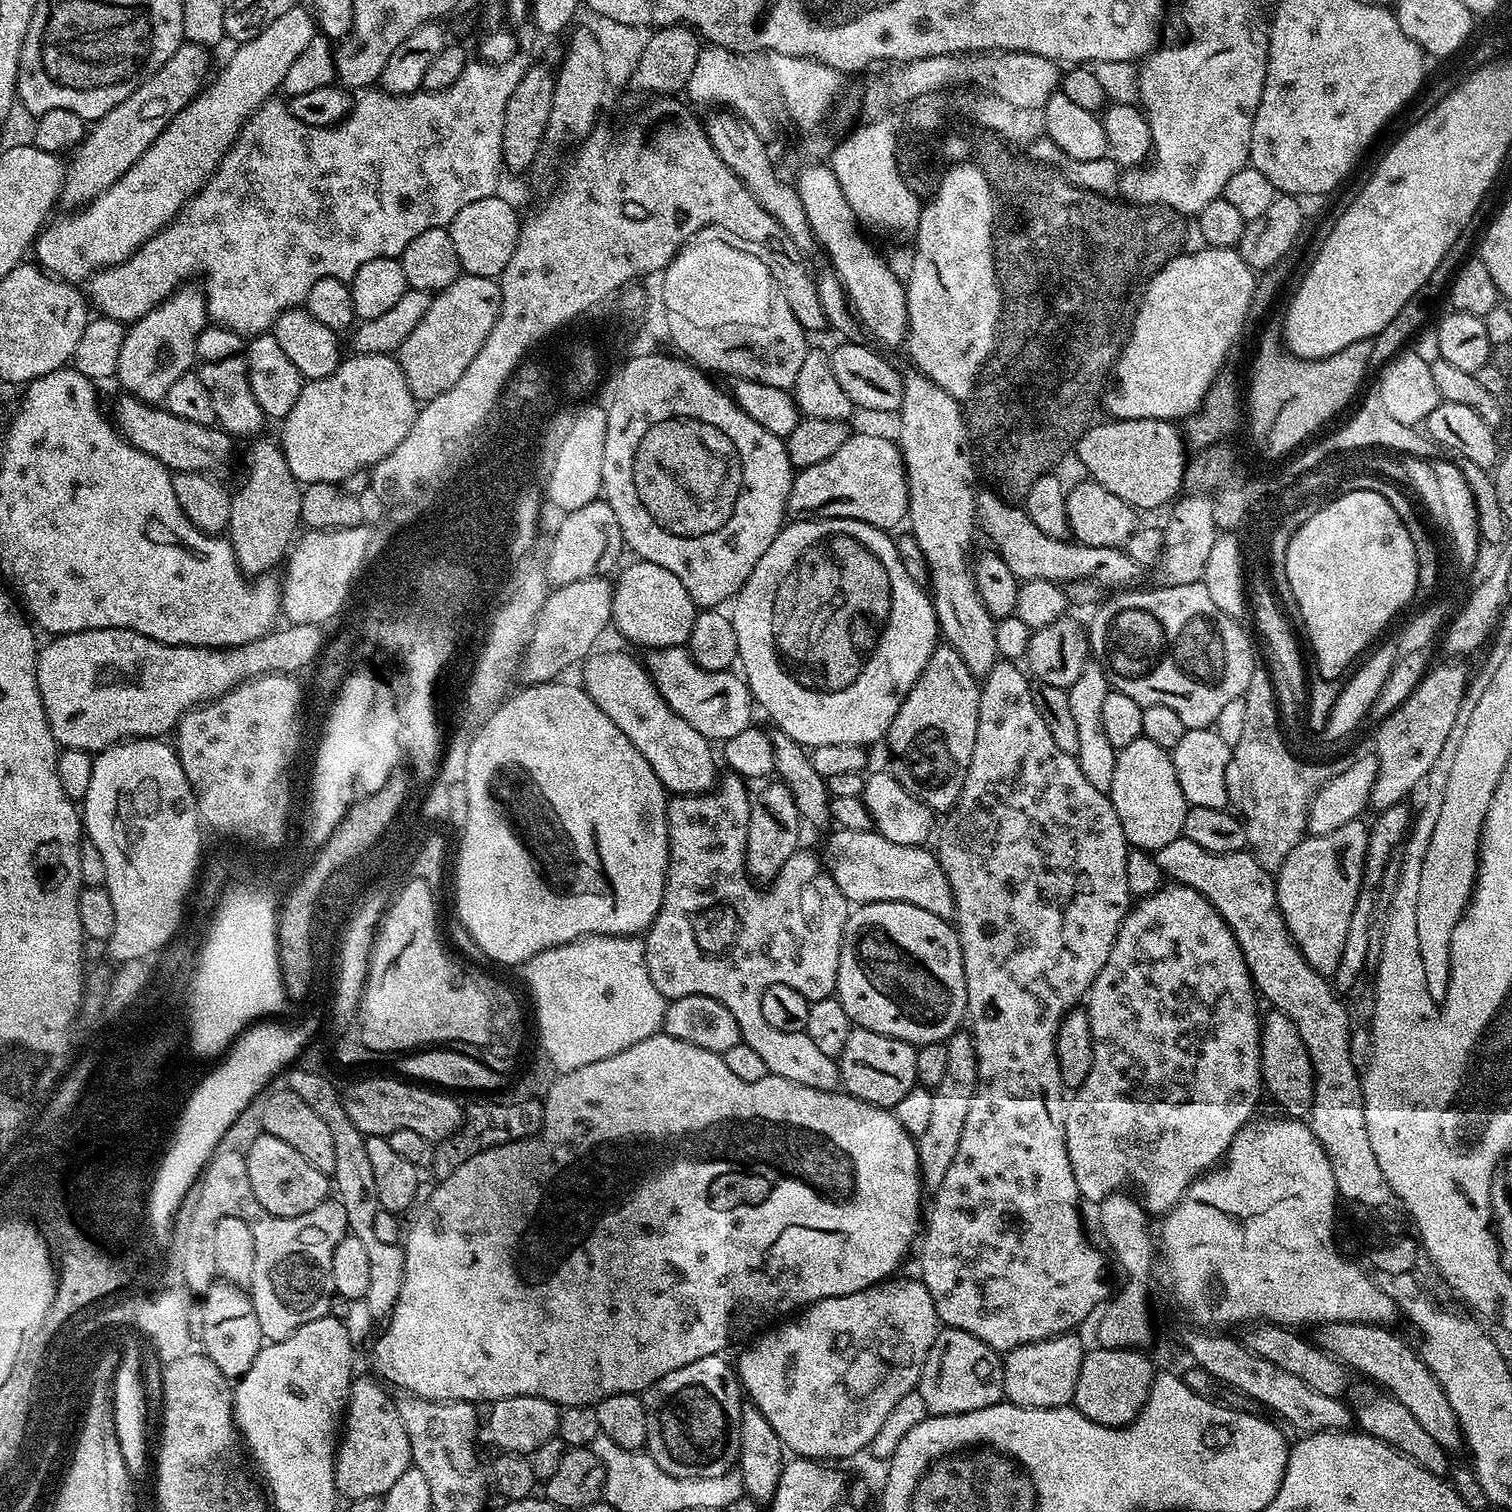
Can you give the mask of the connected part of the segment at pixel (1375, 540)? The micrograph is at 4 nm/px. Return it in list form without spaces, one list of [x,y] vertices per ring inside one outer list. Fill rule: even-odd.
[[[1361,486],[1353,487],[1351,490],[1353,492],[1344,492],[1341,496],[1339,493],[1329,501],[1325,512],[1315,513],[1304,525],[1297,529],[1288,544],[1286,558],[1284,559],[1286,562],[1286,588],[1302,614],[1302,622],[1308,631],[1307,643],[1316,655],[1315,667],[1320,668],[1320,676],[1324,680],[1336,680],[1344,671],[1347,673],[1357,663],[1356,655],[1395,618],[1396,611],[1399,608],[1405,607],[1407,609],[1412,603],[1412,597],[1416,595],[1416,579],[1418,578],[1416,551],[1414,550],[1414,542],[1410,542],[1410,534],[1406,531],[1406,526],[1402,526],[1402,518],[1398,518],[1394,506],[1390,506],[1390,502],[1381,492],[1371,492],[1368,487]]]

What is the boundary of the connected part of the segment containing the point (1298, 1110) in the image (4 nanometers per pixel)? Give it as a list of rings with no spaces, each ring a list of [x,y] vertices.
[[[1275,1010],[1265,1011],[1260,1025],[1260,1079],[1265,1093],[1272,1095],[1272,1100],[1281,1108],[1288,1118],[1304,1118],[1312,1111],[1314,1102],[1314,1078],[1310,1066],[1310,1054],[1306,1054],[1306,1046],[1302,1046],[1302,1038],[1298,1038],[1298,1026],[1286,1018],[1286,1014]]]

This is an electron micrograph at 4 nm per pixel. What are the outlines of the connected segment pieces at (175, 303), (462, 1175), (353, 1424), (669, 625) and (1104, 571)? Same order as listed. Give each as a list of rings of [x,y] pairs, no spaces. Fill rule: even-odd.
[[[188,282],[176,289],[150,314],[146,314],[141,320],[127,325],[122,342],[122,351],[118,354],[118,366],[116,367],[115,383],[120,383],[127,395],[143,400],[145,404],[159,405],[166,398],[170,386],[178,382],[193,367],[196,359],[196,338],[204,331],[209,323],[208,301],[204,299],[203,287]]]
[[[657,1034],[610,1058],[602,1058],[602,1062],[590,1062],[590,1066],[578,1066],[578,1070],[560,1074],[551,1086],[548,1095],[543,1097],[542,1103],[544,1105],[544,1127],[540,1129],[538,1138],[518,1140],[514,1144],[503,1144],[497,1148],[487,1148],[486,1151],[479,1152],[476,1156],[469,1156],[466,1162],[459,1164],[449,1176],[445,1176],[439,1181],[440,1185],[429,1194],[424,1209],[416,1216],[416,1221],[409,1228],[407,1225],[406,1235],[402,1240],[406,1258],[402,1290],[398,1294],[396,1305],[392,1308],[392,1315],[387,1317],[388,1329],[380,1337],[377,1335],[371,1341],[371,1344],[373,1343],[373,1370],[371,1369],[371,1371],[381,1381],[389,1380],[394,1387],[401,1388],[408,1396],[419,1396],[422,1400],[437,1402],[455,1402],[457,1400],[495,1402],[511,1396],[537,1396],[561,1406],[573,1404],[592,1406],[614,1394],[626,1394],[627,1392],[640,1394],[658,1383],[666,1374],[670,1374],[674,1370],[682,1370],[682,1366],[690,1366],[690,1362],[698,1362],[698,1358],[727,1353],[726,1350],[731,1344],[755,1337],[757,1333],[767,1329],[773,1322],[779,1321],[797,1310],[803,1310],[808,1305],[816,1304],[826,1298],[866,1290],[871,1284],[879,1284],[880,1281],[889,1279],[895,1273],[892,1271],[903,1262],[904,1255],[911,1250],[912,1243],[914,1243],[913,1248],[917,1243],[918,1233],[922,1228],[922,1212],[920,1216],[922,1181],[917,1141],[908,1133],[895,1111],[859,1100],[843,1090],[823,1092],[771,1074],[762,1078],[762,1082],[742,1082],[742,1078],[736,1077],[727,1068],[721,1053],[702,1050],[702,1046],[682,1042],[673,1036]]]
[[[357,1375],[353,1379],[342,1413],[342,1435],[339,1437],[335,1455],[336,1491],[345,1501],[375,1496],[382,1498],[388,1493],[390,1486],[394,1486],[394,1482],[398,1482],[398,1478],[402,1478],[402,1474],[406,1474],[406,1470],[413,1467],[410,1438],[406,1438],[406,1430],[402,1430],[400,1409],[394,1400],[392,1404],[391,1398],[379,1388],[381,1385],[371,1375],[368,1376]]]
[[[637,559],[620,577],[615,577],[612,590],[612,624],[632,644],[641,644],[644,650],[654,648],[679,648],[687,645],[694,630],[698,606],[690,598],[686,586],[662,566],[649,560]]]
[[[977,491],[975,495],[976,518],[979,527],[982,529],[983,535],[985,532],[992,539],[991,547],[1000,553],[1000,557],[1006,562],[1006,566],[1010,566],[1010,570],[1016,575],[1017,581],[1055,580],[1057,582],[1071,582],[1073,580],[1091,581],[1094,578],[1095,583],[1100,586],[1105,586],[1104,584],[1128,586],[1131,585],[1128,583],[1142,572],[1139,564],[1136,564],[1134,559],[1130,558],[1123,547],[1099,548],[1098,546],[1086,546],[1068,540],[1050,538],[1050,534],[1042,534],[1042,530],[1038,530],[1038,526],[1034,526],[1034,522],[1030,522],[1030,518],[1023,507],[1016,505],[1015,508],[1012,504],[1004,504],[1005,497],[1003,495],[1000,495],[1000,497],[995,496],[992,492],[981,491]]]

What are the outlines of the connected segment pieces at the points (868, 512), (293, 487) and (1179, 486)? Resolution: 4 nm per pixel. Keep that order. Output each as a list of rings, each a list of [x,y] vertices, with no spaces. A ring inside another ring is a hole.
[[[860,432],[849,435],[846,442],[842,442],[842,446],[838,446],[838,450],[834,450],[834,454],[830,454],[830,458],[826,458],[826,462],[818,462],[809,468],[799,469],[792,477],[792,489],[790,490],[790,498],[788,499],[788,510],[793,517],[811,518],[813,520],[833,520],[834,518],[846,518],[847,520],[857,520],[858,522],[866,522],[875,528],[892,530],[895,524],[904,524],[908,515],[908,479],[906,478],[906,470],[904,469],[904,459],[900,453],[897,441],[895,439],[887,440],[884,436],[875,436],[872,432]]]
[[[253,439],[244,452],[244,473],[236,492],[234,488],[231,493],[230,522],[226,529],[226,539],[234,550],[238,566],[248,578],[271,573],[272,567],[285,559],[300,524],[301,485],[294,474],[290,474],[279,443],[275,439],[264,439]]]
[[[1154,418],[1109,419],[1107,423],[1093,423],[1074,445],[1085,473],[1135,510],[1171,505],[1184,487],[1184,470],[1190,459],[1181,429],[1171,420]]]

